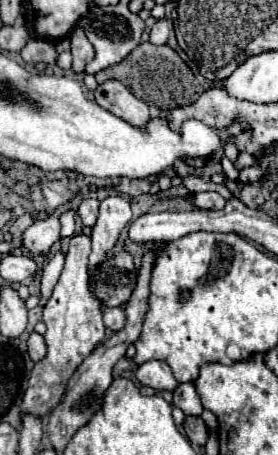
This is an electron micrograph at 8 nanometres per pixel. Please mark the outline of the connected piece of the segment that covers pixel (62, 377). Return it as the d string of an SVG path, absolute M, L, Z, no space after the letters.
M75 234L69 240L69 250L65 254L65 266L59 276L59 282L53 288L51 298L43 308L43 322L47 326L45 342L47 356L39 360L29 378L29 388L21 402L21 414L33 414L43 418L49 414L57 402L61 402L65 394L65 386L73 376L73 370L93 352L93 348L105 338L105 326L101 318L101 306L95 296L89 292L89 274L87 274L87 258L91 252L91 236Z

